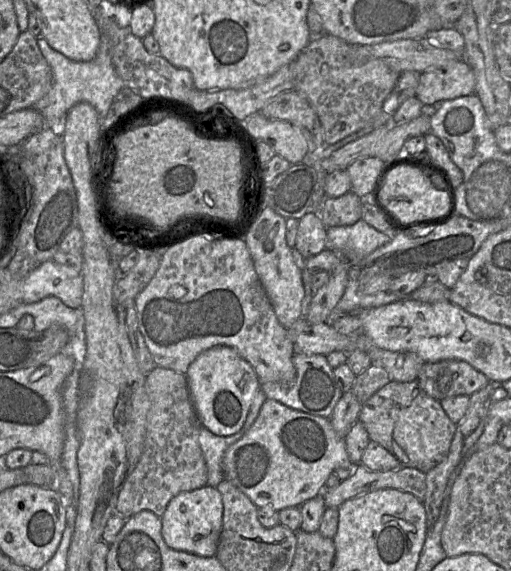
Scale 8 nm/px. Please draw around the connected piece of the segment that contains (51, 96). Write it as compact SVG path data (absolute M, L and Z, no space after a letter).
M101 34L99 46L95 57L92 60L86 62L73 61L67 58L62 53L53 49L48 44L48 42L44 37L42 36L36 36L36 37L37 37L37 44L41 50L41 53L48 62L52 71L52 86L50 90L41 99L36 101L30 108L35 109L43 116L45 125L47 125L47 127L60 127L66 113L69 111L71 107L73 107L75 104L79 102L87 102L96 109L97 114L100 118L100 129L101 129L101 120L103 120L106 117L114 96L118 93L118 91L122 87L125 86L123 79L117 74L113 66L110 57L110 41L107 35Z

